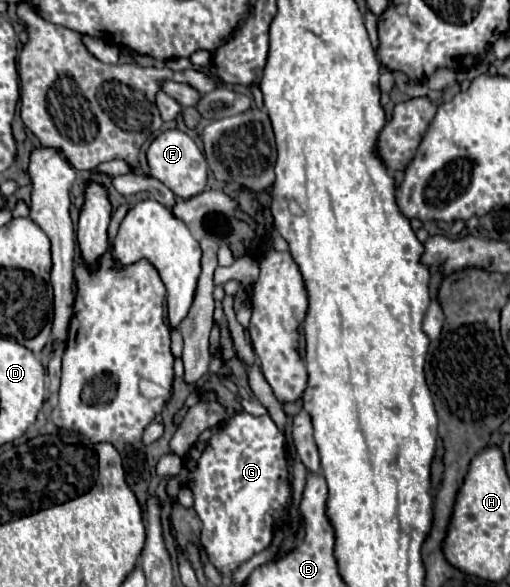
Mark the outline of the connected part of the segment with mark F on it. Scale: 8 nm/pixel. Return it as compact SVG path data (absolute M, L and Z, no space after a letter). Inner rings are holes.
M165 130L161 132L147 148L147 164L151 168L151 176L161 180L177 198L193 198L203 192L207 182L207 162L201 148L181 130Z

